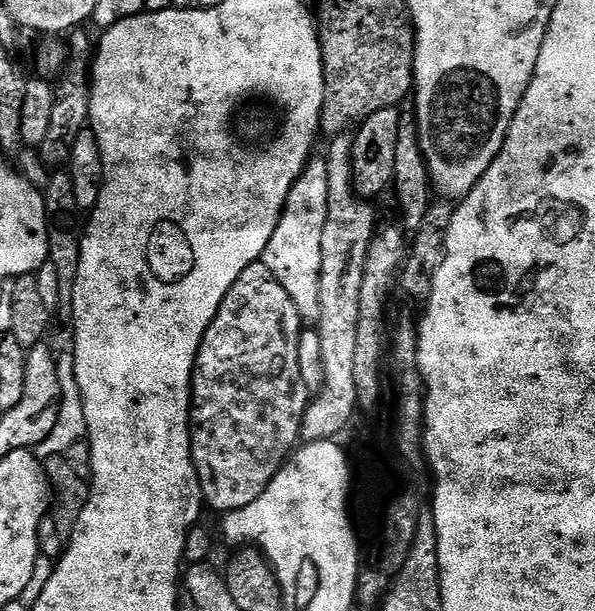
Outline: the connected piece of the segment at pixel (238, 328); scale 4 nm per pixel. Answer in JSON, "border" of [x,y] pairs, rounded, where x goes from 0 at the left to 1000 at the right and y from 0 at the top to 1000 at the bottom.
{"border":[[[440,429],[417,434],[403,453],[397,453],[397,466],[383,473],[383,486],[370,499],[356,532],[346,540],[346,548],[339,553],[339,570],[333,573],[333,592],[326,607],[326,624],[323,628],[323,664],[319,669],[319,725],[326,730],[326,759],[333,764],[333,786],[339,791],[339,813],[348,831],[353,830],[365,840],[410,833],[410,827],[424,827],[437,807],[464,781],[464,774],[492,746],[497,733],[508,718],[508,691],[514,681],[514,669],[524,658],[524,640],[514,624],[511,612],[511,591],[501,581],[501,558],[511,540],[511,524],[501,514],[497,499],[491,486],[457,453],[457,440],[450,440]]]}

